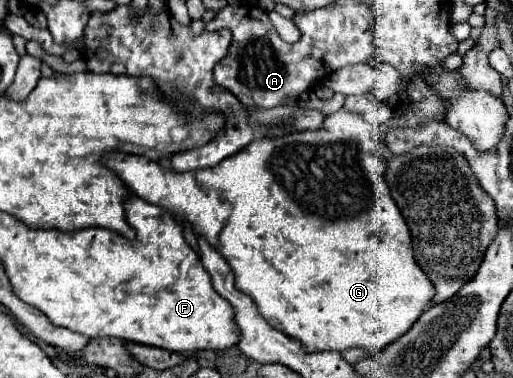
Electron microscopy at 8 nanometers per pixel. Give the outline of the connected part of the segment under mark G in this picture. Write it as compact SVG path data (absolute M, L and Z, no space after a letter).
M345 109L327 115L325 125L315 131L293 131L277 137L263 137L251 141L243 153L237 153L235 157L227 157L227 161L215 165L215 169L195 169L195 173L175 173L173 169L161 167L157 161L151 161L147 157L131 155L131 153L115 153L109 151L103 155L103 165L117 173L121 181L129 187L131 193L137 197L159 205L173 213L177 219L189 223L195 231L197 237L203 237L205 241L211 241L215 249L225 257L225 261L231 265L235 273L235 287L249 295L257 309L259 315L277 331L299 339L307 351L339 351L339 349L349 349L349 347L367 347L367 349L383 349L395 339L399 339L417 319L419 315L427 309L431 295L435 293L431 281L425 277L425 273L419 269L419 265L413 259L413 249L411 249L411 235L405 225L404 217L401 217L395 201L391 199L391 193L387 189L385 173L387 173L387 161L377 153L377 141L375 141L375 127L371 127L367 121L363 121L359 115L349 113Z

